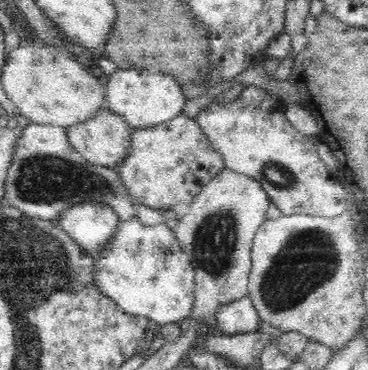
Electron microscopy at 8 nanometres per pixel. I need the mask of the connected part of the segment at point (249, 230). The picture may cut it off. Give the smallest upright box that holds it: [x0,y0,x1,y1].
[175,168,270,354]

